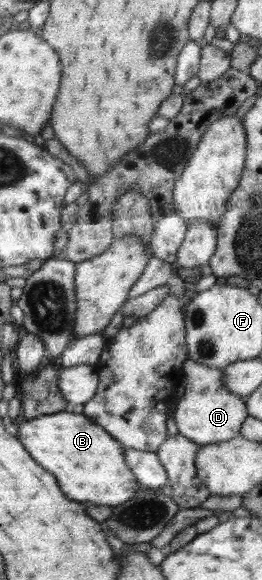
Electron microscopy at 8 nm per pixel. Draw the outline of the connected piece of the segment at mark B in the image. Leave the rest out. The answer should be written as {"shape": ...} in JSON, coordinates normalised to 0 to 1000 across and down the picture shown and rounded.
{"shape":[[[237,709],[99,722],[73,729],[65,750],[115,784],[134,784],[179,812],[225,819],[240,847],[286,864],[439,874],[496,864],[523,850],[519,821],[481,798],[477,774],[405,738],[328,716]]]}

